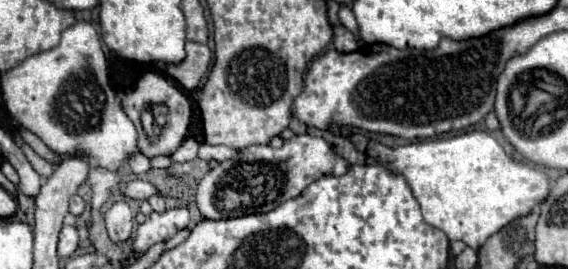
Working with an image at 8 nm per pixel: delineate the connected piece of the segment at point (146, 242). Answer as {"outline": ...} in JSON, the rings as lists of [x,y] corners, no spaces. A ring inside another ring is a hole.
{"outline":[[[174,208],[166,210],[164,214],[152,212],[142,226],[138,226],[136,238],[134,238],[134,250],[144,252],[156,242],[164,242],[178,234],[182,228],[190,224],[190,214],[186,208]]]}

